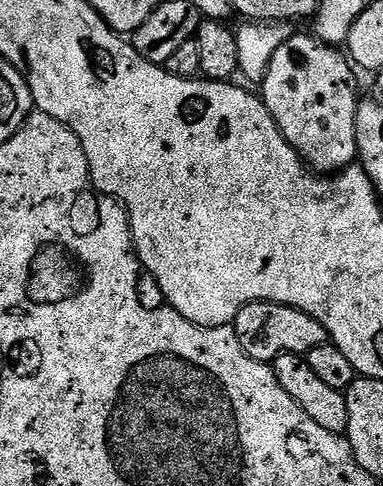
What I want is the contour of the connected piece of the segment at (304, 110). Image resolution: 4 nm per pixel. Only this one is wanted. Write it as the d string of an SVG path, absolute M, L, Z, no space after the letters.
M295 32L274 53L261 83L263 103L269 108L281 136L285 136L312 171L324 176L356 165L359 157L357 112L360 99L355 98L354 73L342 49L325 44L314 33Z

